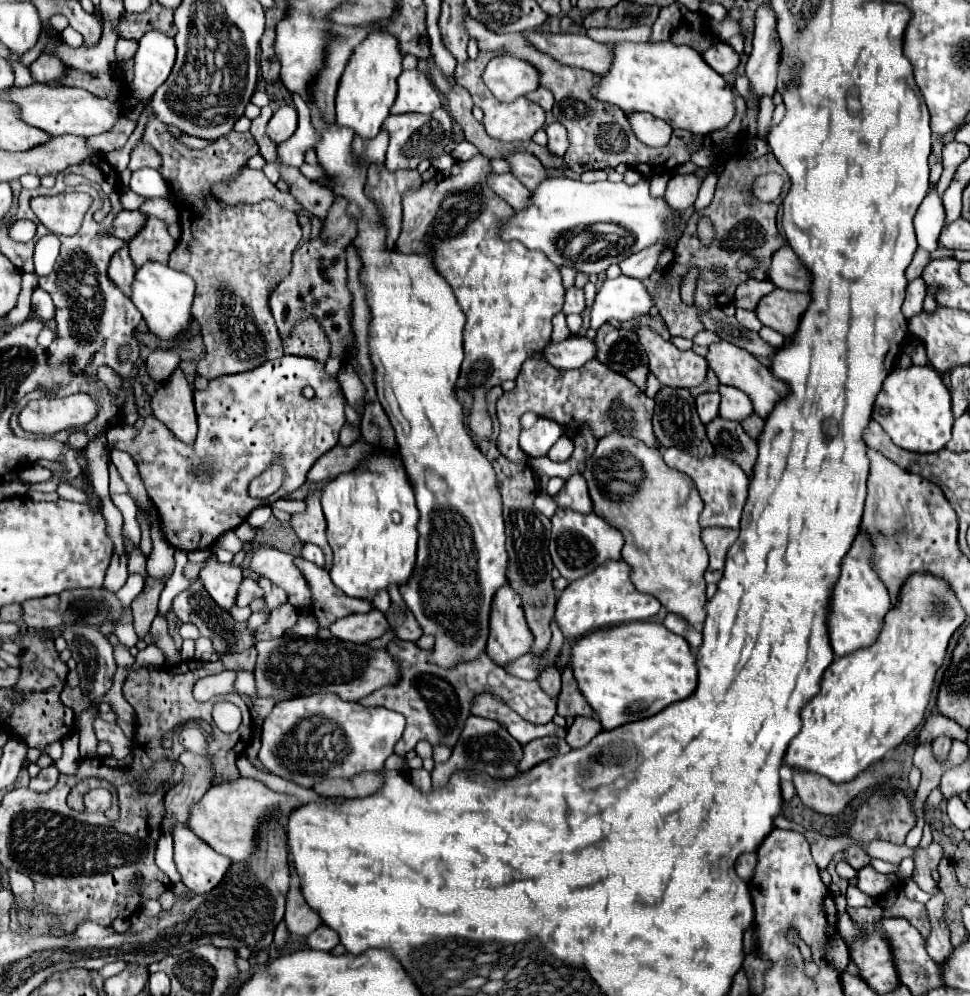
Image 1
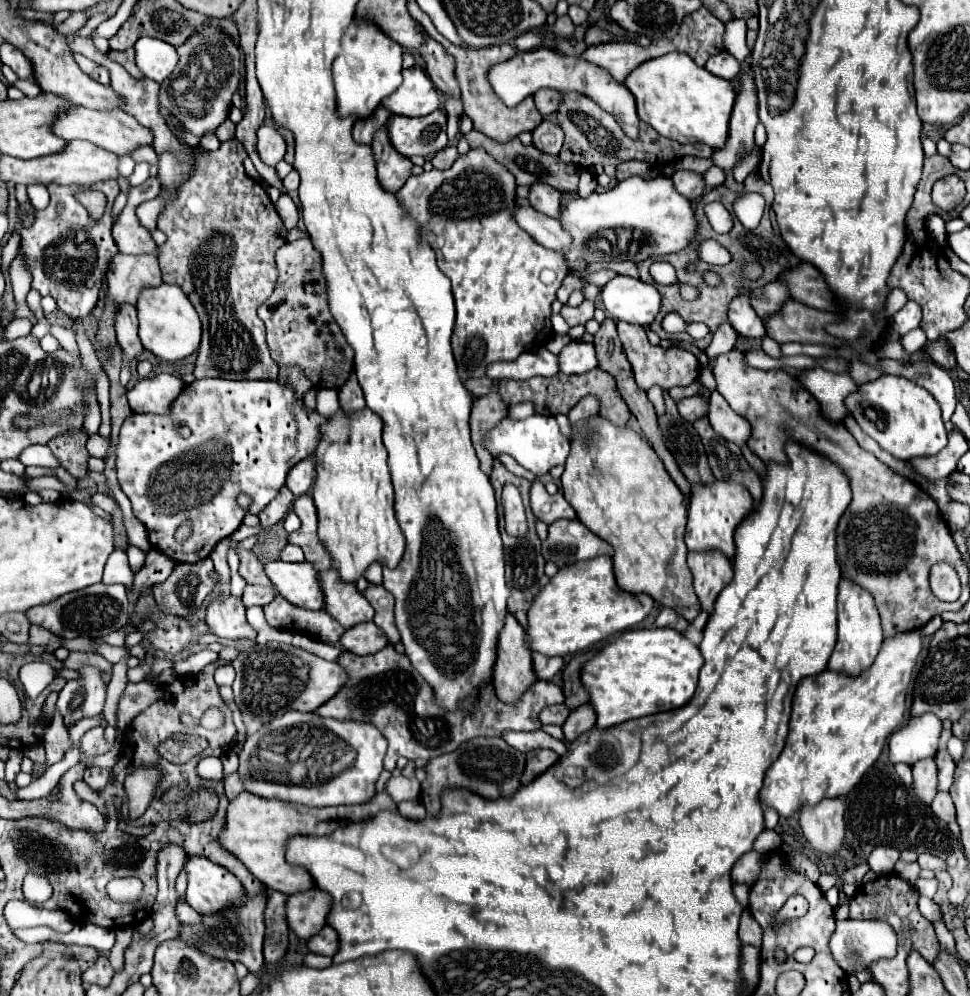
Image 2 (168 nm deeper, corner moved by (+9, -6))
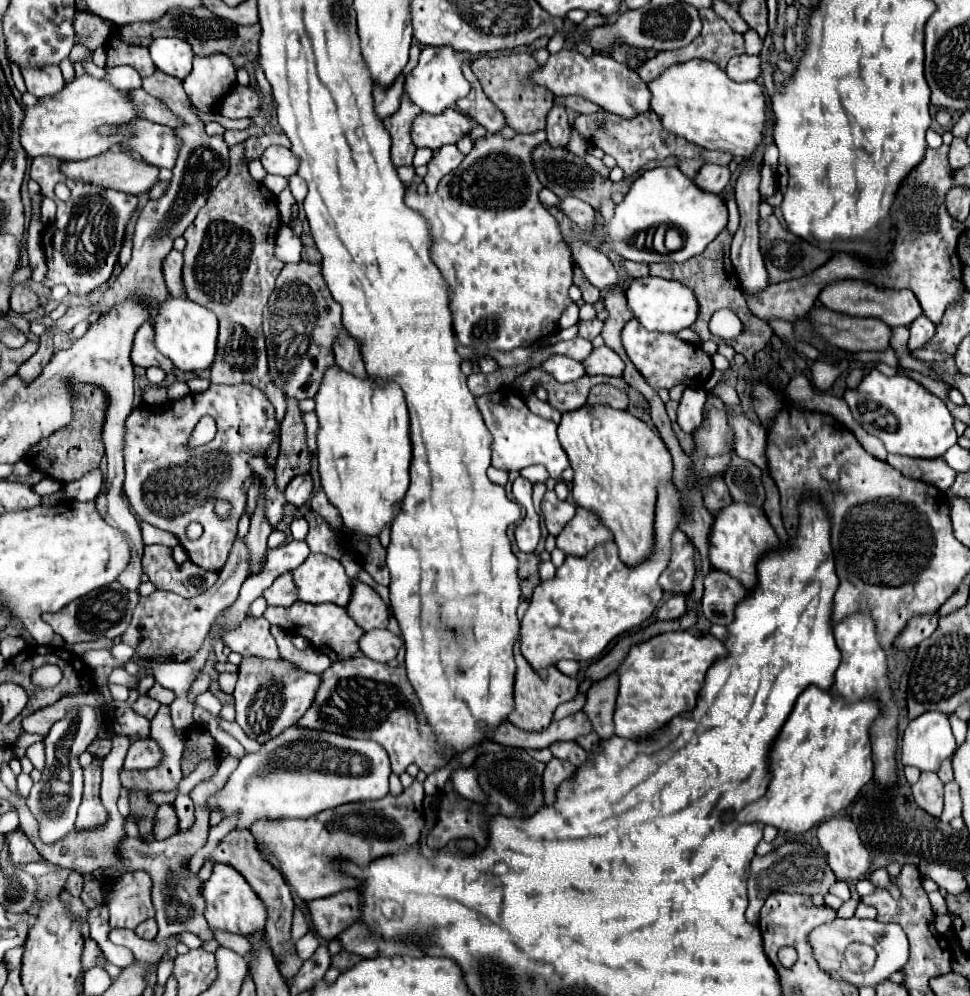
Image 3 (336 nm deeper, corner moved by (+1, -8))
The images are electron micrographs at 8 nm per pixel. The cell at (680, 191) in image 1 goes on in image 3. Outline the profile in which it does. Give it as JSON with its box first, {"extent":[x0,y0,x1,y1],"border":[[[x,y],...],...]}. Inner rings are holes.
{"extent":[693,163,729,195],"border":[[[705,163],[699,173],[693,177],[693,183],[701,189],[701,191],[707,191],[707,193],[713,193],[713,195],[721,195],[725,191],[725,187],[729,185],[729,167],[719,167],[719,165],[711,165],[711,163]]]}

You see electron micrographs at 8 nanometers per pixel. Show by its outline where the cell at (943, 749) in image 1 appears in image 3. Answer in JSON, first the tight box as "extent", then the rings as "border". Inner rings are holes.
{"extent":[911,773,943,817],"border":[[[921,773],[919,781],[911,785],[915,803],[929,815],[939,817],[943,811],[943,781],[937,773]]]}

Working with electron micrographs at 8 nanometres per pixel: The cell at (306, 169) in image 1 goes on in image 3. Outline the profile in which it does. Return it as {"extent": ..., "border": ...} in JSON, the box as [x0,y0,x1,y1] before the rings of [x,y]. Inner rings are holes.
{"extent":[289,175,307,205],"border":[[[293,175],[293,177],[289,177],[289,189],[291,189],[293,197],[297,199],[297,205],[301,205],[307,195],[307,183],[299,175]]]}

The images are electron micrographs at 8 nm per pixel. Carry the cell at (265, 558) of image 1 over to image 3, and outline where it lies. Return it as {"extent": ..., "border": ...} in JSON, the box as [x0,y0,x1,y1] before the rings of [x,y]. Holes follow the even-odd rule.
{"extent":[293,555,351,607],"border":[[[309,555],[293,571],[297,597],[305,603],[335,603],[345,607],[351,597],[351,579],[337,559]]]}

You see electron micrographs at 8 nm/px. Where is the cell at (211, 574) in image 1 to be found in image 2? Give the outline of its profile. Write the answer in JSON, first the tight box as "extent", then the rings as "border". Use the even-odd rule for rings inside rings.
{"extent":[205,595,257,641],"border":[[[213,595],[211,603],[207,605],[207,615],[205,621],[221,641],[229,639],[255,639],[257,633],[255,629],[247,623],[245,619],[245,607],[241,599],[233,595]]]}

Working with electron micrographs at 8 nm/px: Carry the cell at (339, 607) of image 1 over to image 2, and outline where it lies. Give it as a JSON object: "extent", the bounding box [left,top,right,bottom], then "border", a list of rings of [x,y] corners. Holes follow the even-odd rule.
{"extent":[321,567,373,627],"border":[[[331,567],[329,571],[321,573],[321,587],[325,593],[325,609],[333,613],[333,617],[343,625],[351,627],[363,621],[373,621],[373,607],[369,601],[359,593],[357,585],[341,585],[337,581],[337,569]]]}

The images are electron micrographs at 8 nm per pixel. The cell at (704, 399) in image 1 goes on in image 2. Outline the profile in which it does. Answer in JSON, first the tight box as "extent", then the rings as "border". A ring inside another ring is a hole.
{"extent":[677,395,709,421],"border":[[[695,395],[695,397],[685,397],[685,399],[681,399],[679,403],[677,403],[677,409],[679,409],[679,413],[681,413],[681,417],[685,419],[685,421],[697,421],[699,417],[703,417],[705,413],[707,413],[707,409],[709,409],[709,403],[701,397],[701,395]]]}

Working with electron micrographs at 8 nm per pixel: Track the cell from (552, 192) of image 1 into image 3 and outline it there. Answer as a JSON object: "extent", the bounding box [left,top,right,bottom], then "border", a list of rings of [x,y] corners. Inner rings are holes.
{"extent":[591,167,727,263],"border":[[[655,167],[639,175],[627,195],[623,197],[621,203],[615,205],[615,215],[611,219],[603,219],[593,227],[591,239],[597,239],[609,247],[611,253],[621,255],[623,259],[631,261],[641,261],[641,263],[657,263],[657,261],[675,261],[683,263],[699,253],[705,251],[705,247],[725,229],[727,225],[727,207],[721,197],[715,197],[711,193],[705,193],[695,187],[695,183],[683,175],[677,167]],[[659,225],[669,225],[669,227],[679,227],[683,235],[683,247],[659,255],[653,249],[637,249],[631,241],[633,235],[655,229]]]}

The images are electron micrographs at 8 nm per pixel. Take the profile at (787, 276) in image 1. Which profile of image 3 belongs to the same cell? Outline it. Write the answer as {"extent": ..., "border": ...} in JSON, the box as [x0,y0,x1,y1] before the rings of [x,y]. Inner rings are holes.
{"extent":[819,279,923,327],"border":[[[837,279],[837,281],[829,283],[829,287],[825,287],[821,291],[819,303],[825,305],[827,309],[847,313],[853,317],[877,317],[877,319],[885,321],[889,327],[909,325],[909,323],[913,323],[913,319],[917,319],[923,313],[913,291],[909,291],[909,289],[901,289],[901,291],[879,289],[877,285],[873,285],[869,281],[859,281],[859,279]]]}

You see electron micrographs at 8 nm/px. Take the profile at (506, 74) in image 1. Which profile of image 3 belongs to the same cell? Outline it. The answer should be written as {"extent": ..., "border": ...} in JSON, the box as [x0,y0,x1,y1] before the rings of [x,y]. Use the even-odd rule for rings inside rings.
{"extent":[529,49,651,119],"border":[[[561,49],[559,53],[549,55],[549,61],[543,67],[529,73],[529,81],[533,85],[541,85],[549,89],[557,97],[559,95],[579,95],[625,119],[633,119],[649,111],[651,95],[649,95],[647,85],[637,77],[635,71],[629,71],[627,65],[617,63],[609,55],[593,53],[591,57],[585,57],[577,49]]]}

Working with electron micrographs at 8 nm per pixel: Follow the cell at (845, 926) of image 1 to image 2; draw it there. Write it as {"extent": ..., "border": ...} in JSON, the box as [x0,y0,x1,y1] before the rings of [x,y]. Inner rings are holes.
{"extent":[829,919,897,975],"border":[[[845,919],[845,921],[837,921],[837,927],[829,937],[829,949],[831,949],[833,959],[837,961],[837,965],[841,965],[841,969],[851,975],[867,969],[873,961],[895,957],[897,955],[897,933],[885,921]],[[854,952],[857,960],[852,957]]]}

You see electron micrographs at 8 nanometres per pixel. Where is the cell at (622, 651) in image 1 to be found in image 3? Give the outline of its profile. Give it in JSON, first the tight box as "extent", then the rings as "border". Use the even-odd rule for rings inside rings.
{"extent":[615,631,727,739],"border":[[[693,631],[661,633],[641,645],[635,645],[615,671],[619,677],[615,735],[643,739],[663,727],[671,717],[691,711],[699,697],[707,669],[725,653],[727,651],[719,639],[709,633],[695,635]]]}

